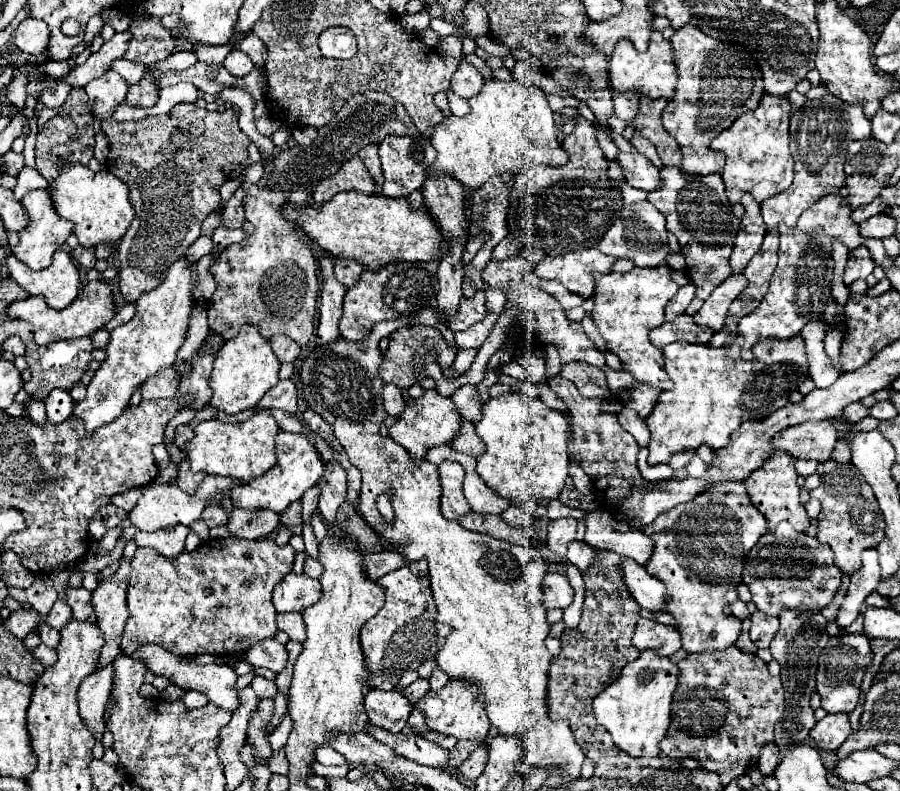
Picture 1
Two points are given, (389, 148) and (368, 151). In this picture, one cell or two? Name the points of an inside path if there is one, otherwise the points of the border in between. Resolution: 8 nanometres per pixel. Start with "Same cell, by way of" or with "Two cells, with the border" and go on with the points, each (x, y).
Two cells, with the border (378, 145), (378, 153), (384, 176), (384, 182), (381, 186), (382, 195)

